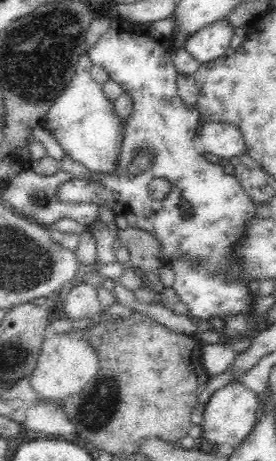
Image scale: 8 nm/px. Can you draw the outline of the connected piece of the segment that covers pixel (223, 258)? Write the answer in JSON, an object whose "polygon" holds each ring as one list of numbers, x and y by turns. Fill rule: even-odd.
{"polygon":[[112,17,110,26,86,52,91,58,93,67,104,69,111,81,121,86,122,92,129,96,133,102,131,115,123,123,123,139,115,169,111,173,91,172,87,178,73,178,58,187,56,197,62,203,95,203,103,208,108,207,115,216,123,215,127,219,127,227,139,228,151,232,159,238,163,254,171,261,171,268,175,274,172,285,179,299,187,305,189,317,193,320,208,319,220,316,224,320,222,339,233,341,243,337,252,336,260,330,260,317,257,313,247,311,255,299,251,296,256,288,256,282,241,282,235,280,231,272,231,253,235,243,239,241,243,227,249,217,258,215,258,206,241,188,241,184,234,175,225,173,219,164,211,163,193,146,196,129,198,128,199,110,196,107,187,108,178,94,177,70,171,60,174,51,171,36,163,35,155,30,153,24,140,24,121,17],[137,149,148,149,154,155,154,169,152,174,131,175,129,172,131,157],[155,174,161,179,167,179,171,184,171,193,163,199,156,201,149,197,148,186]]}

